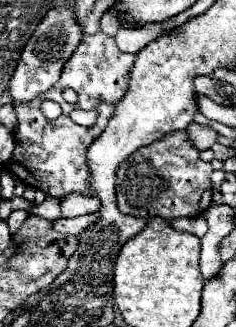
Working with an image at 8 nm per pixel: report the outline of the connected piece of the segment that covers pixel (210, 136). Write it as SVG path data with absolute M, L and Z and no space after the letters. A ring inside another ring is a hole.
M191 123L187 127L191 139L195 141L195 145L203 151L203 149L211 149L215 143L217 143L217 137L219 133L215 129L211 129L209 125L199 125L199 123Z

